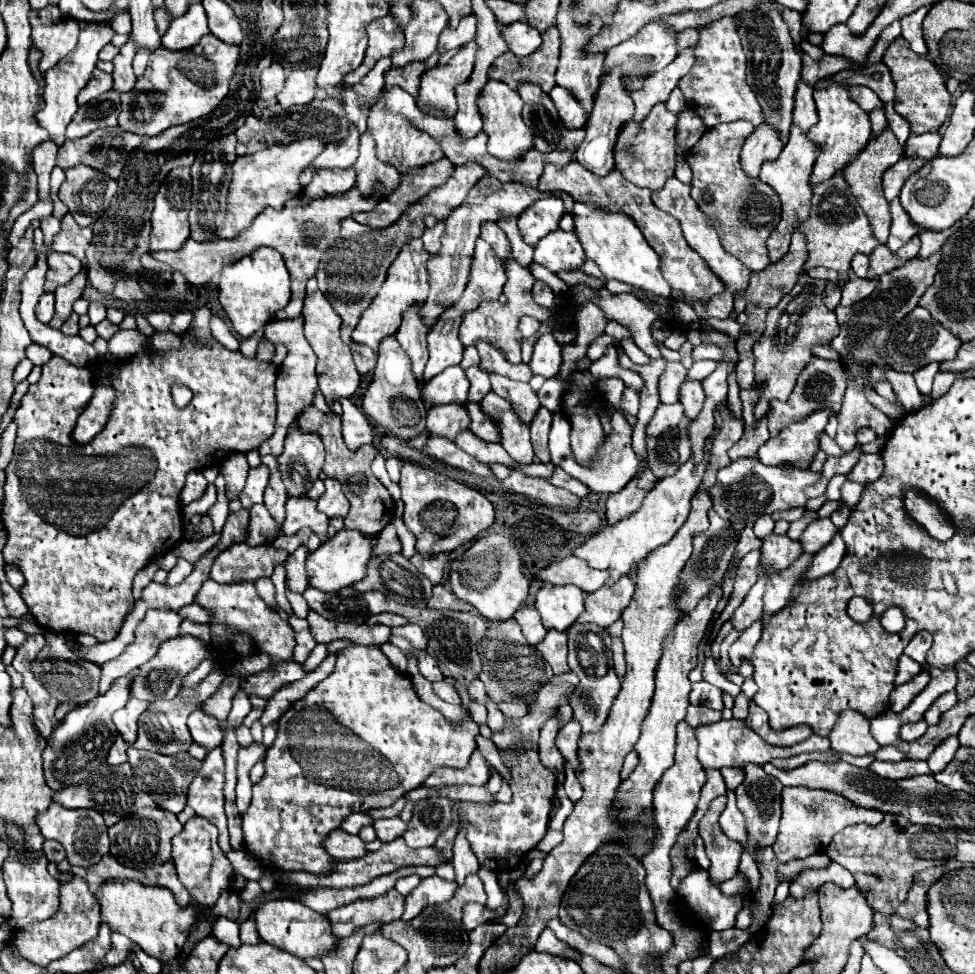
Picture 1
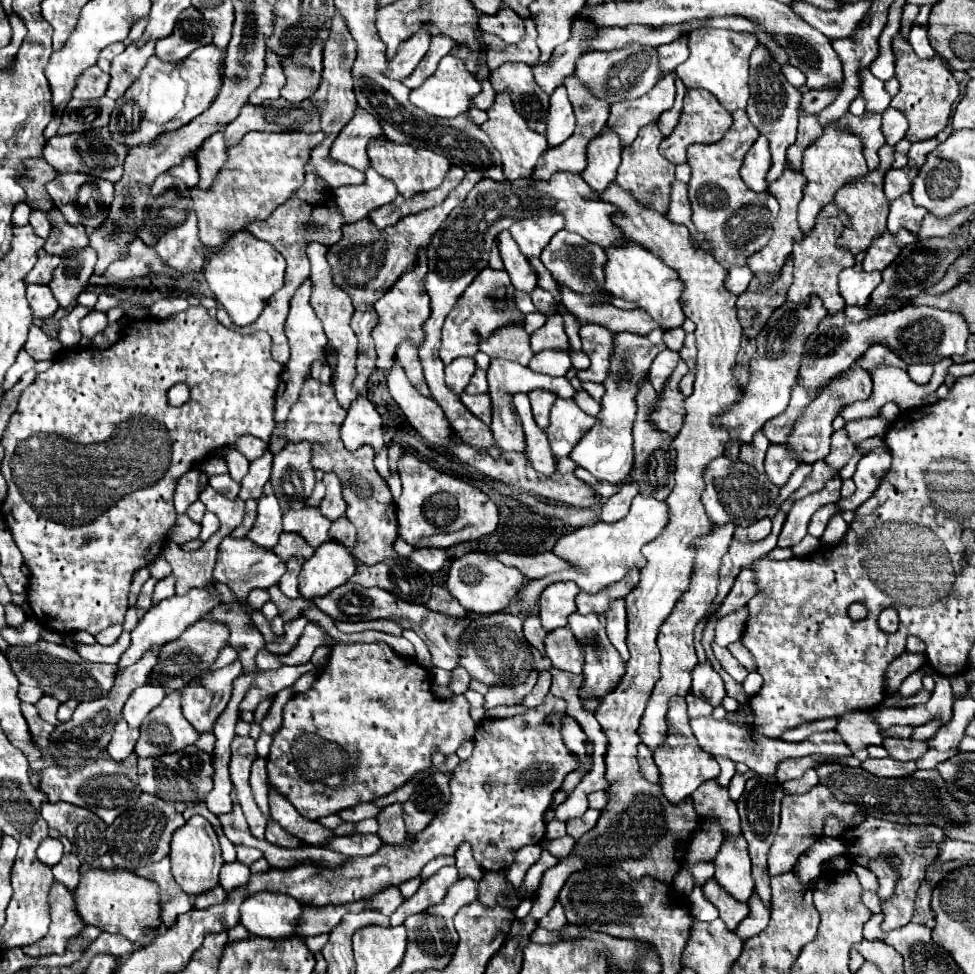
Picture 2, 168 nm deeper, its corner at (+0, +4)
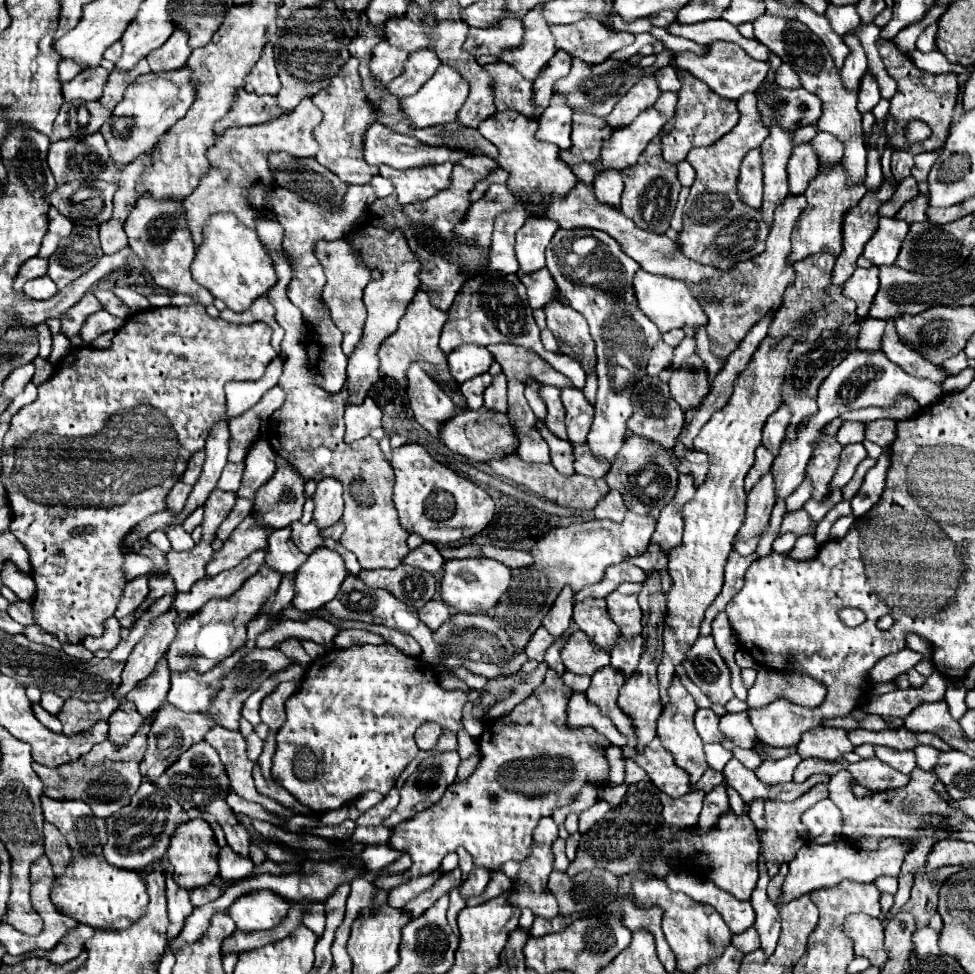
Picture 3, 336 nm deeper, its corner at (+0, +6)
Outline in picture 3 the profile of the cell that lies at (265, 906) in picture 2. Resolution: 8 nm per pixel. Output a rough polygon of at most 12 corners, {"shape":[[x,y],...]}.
{"shape":[[272,890],[240,896],[228,910],[242,932],[268,930],[288,914]]}

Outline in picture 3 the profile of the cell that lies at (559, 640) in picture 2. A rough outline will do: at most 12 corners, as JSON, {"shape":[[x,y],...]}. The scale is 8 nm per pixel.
{"shape":[[576,630],[562,648],[562,662],[574,674],[592,676],[610,664],[610,652],[596,648]]}

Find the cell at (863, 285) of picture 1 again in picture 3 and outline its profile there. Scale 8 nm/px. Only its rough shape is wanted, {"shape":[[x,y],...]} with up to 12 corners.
{"shape":[[878,266],[856,268],[842,294],[870,312],[878,292]]}

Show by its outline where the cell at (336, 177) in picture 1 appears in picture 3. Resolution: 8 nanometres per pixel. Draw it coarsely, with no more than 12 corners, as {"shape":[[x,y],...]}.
{"shape":[[350,58],[312,100],[324,114],[316,160],[348,184],[368,184],[364,132],[376,108]]}

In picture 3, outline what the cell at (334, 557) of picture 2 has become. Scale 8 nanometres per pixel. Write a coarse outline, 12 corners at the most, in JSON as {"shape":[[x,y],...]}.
{"shape":[[314,550],[296,570],[292,606],[306,614],[336,598],[348,572]]}

